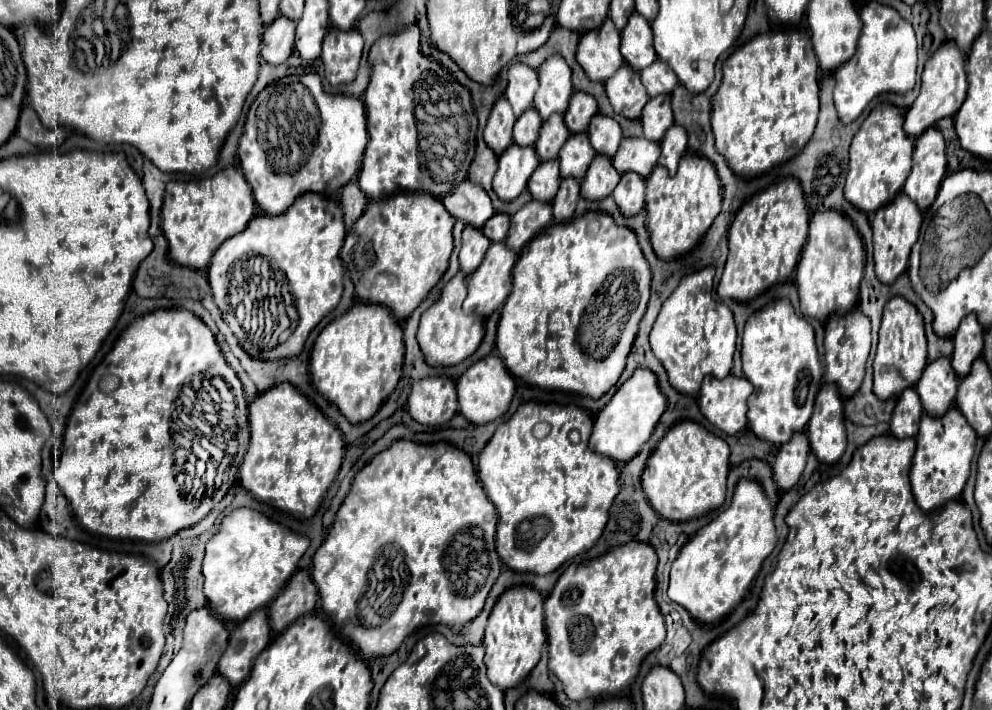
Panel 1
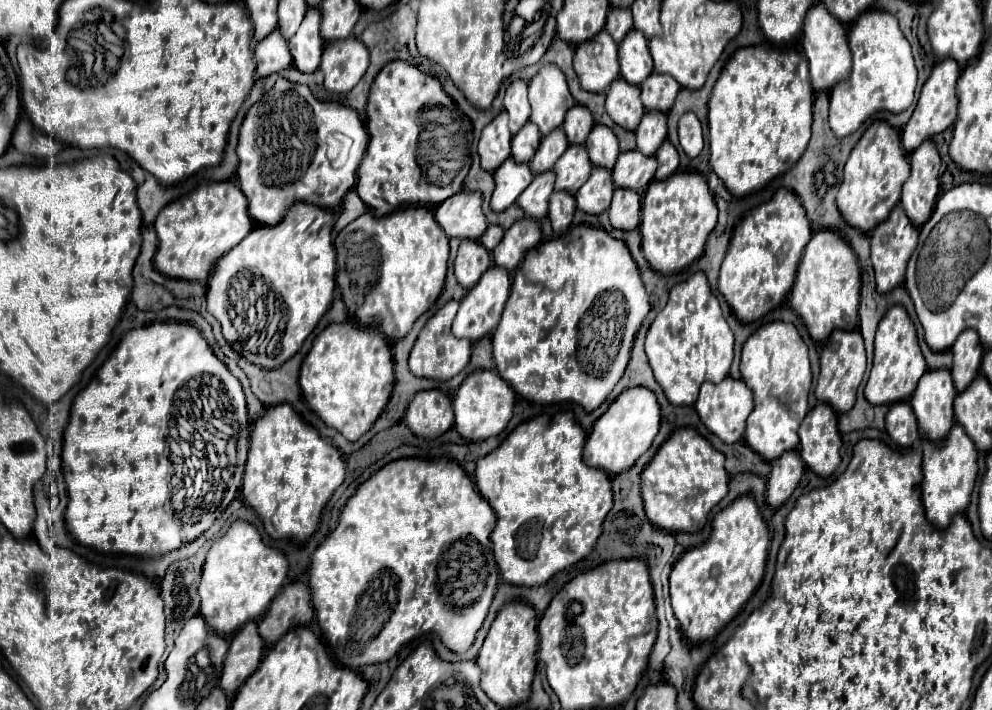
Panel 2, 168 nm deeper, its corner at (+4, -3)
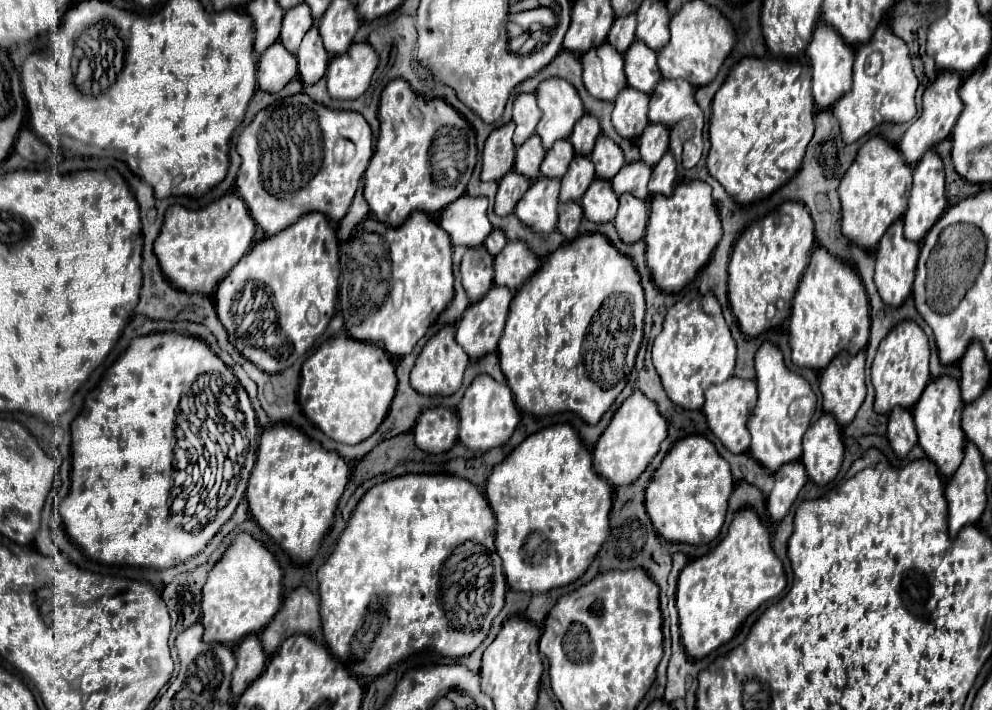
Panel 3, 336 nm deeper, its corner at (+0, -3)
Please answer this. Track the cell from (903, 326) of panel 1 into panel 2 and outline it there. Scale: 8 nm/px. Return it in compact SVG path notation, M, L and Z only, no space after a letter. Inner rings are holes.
M893 305L881 319L875 335L875 357L869 381L865 385L865 397L871 405L891 405L895 401L909 401L917 387L917 381L927 371L925 357L917 343L917 331L907 311L901 305Z

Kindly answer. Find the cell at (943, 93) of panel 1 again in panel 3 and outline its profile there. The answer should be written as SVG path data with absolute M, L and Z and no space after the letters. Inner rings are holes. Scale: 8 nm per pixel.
M939 73L939 77L925 89L923 93L923 113L921 117L905 131L903 139L899 141L899 151L907 165L915 165L923 153L927 153L933 145L941 143L953 129L959 113L963 111L963 103L959 99L959 87L961 87L961 75L959 73Z

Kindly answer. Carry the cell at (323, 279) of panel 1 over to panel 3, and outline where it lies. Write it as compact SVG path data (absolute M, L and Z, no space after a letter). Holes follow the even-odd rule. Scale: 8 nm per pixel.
M307 213L307 217L301 217L295 225L283 229L283 233L253 245L253 249L219 283L215 293L215 309L219 321L229 333L229 341L243 357L267 373L281 373L299 357L303 357L315 339L325 331L327 323L335 315L337 293L339 245L335 229L327 217L323 217L323 213ZM251 281L255 281L259 289L267 289L267 293L271 293L275 329L279 329L279 345L275 345L275 349L263 349L263 341L259 341L259 337L247 337L247 333L239 333L239 325L235 325L235 313L231 313L231 309L235 309L235 297L239 297L239 293L243 293Z

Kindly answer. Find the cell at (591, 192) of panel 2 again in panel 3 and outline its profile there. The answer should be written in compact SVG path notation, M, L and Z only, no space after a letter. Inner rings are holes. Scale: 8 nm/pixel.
M593 181L581 199L583 213L593 223L609 223L617 213L617 195L609 181Z

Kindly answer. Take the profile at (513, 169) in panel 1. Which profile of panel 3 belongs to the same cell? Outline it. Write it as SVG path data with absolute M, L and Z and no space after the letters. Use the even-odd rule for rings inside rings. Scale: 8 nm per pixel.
M513 171L507 173L501 181L499 181L499 191L495 197L495 213L499 217L505 217L509 213L513 213L515 205L519 203L519 199L523 197L523 193L529 189L531 181L523 175L515 175Z

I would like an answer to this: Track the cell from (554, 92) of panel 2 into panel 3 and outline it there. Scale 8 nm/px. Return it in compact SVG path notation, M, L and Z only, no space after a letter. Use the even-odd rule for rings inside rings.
M559 77L543 81L535 97L543 111L535 133L541 137L543 147L551 149L555 141L571 135L573 125L585 115L585 109L575 87Z

